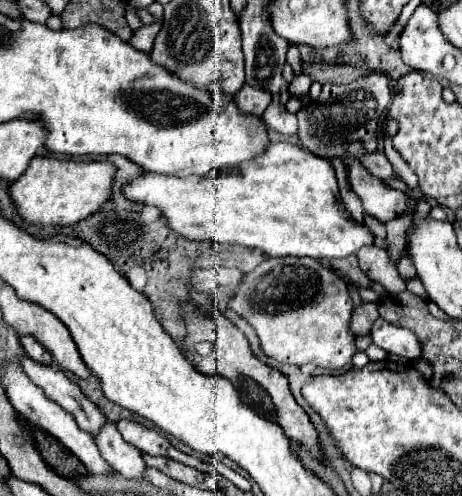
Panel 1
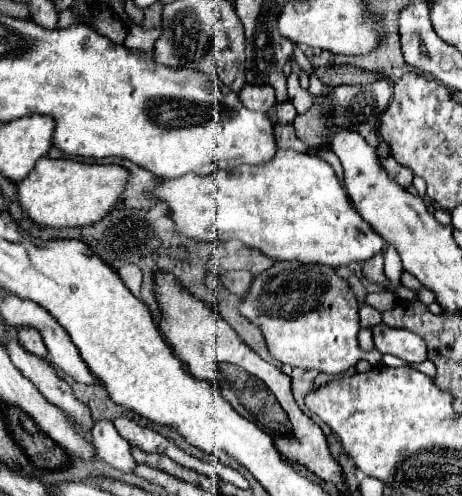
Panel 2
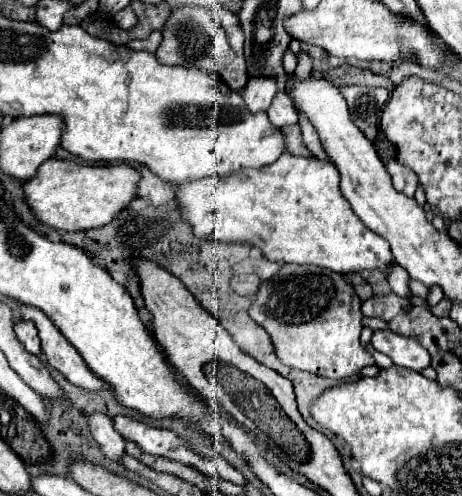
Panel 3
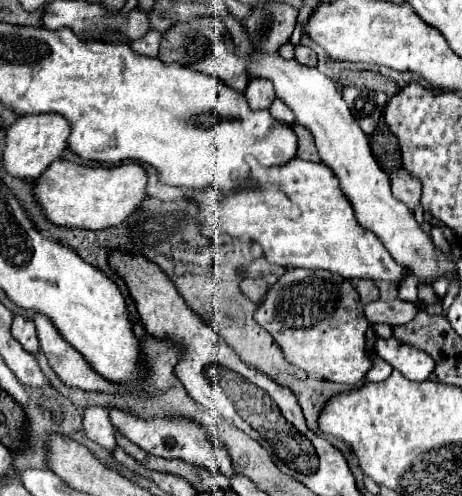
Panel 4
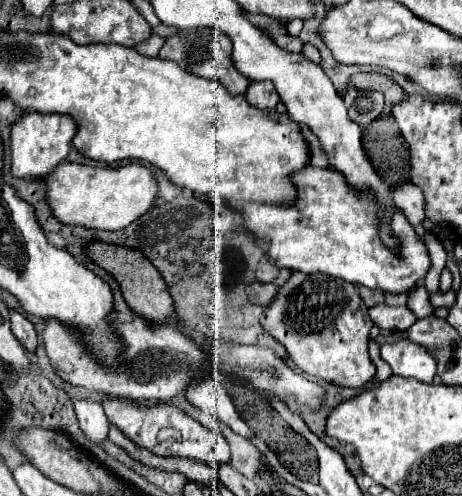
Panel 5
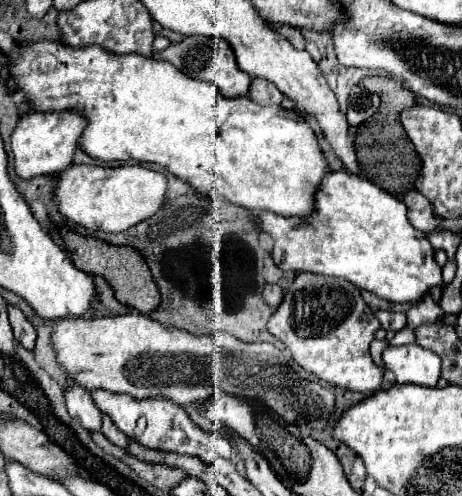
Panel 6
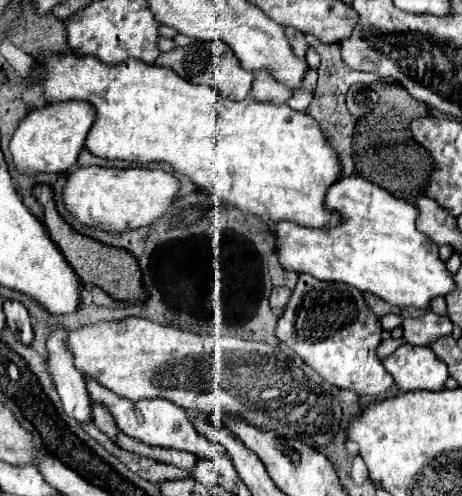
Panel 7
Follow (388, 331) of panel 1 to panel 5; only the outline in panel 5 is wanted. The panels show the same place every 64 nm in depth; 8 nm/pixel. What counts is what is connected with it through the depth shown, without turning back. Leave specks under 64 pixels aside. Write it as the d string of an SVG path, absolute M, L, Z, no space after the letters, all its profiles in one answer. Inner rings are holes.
M402 340L396 344L384 344L380 350L382 360L386 360L392 368L392 372L396 376L404 376L404 378L416 378L420 382L430 384L436 376L436 360L434 356L410 342L410 340Z

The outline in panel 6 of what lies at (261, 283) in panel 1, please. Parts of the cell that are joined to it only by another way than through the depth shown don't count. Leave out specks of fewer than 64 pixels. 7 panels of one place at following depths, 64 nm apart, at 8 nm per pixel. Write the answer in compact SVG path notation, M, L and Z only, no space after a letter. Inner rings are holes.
M308 272L298 274L294 284L286 290L280 308L270 318L268 330L288 346L292 358L304 370L316 374L320 380L354 392L376 392L382 388L384 370L376 366L370 356L370 344L374 340L376 330L380 330L380 322L376 320L374 312L366 306L366 302L360 296L360 290L354 284L328 276L312 276Z

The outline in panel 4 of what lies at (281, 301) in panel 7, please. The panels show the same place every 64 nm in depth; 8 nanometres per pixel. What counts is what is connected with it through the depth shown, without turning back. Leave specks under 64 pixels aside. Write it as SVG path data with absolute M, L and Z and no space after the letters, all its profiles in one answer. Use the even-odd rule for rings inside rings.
M244 278L244 282L240 284L240 290L254 302L260 304L260 300L264 300L264 296L268 294L268 284L264 280L252 280L252 278Z

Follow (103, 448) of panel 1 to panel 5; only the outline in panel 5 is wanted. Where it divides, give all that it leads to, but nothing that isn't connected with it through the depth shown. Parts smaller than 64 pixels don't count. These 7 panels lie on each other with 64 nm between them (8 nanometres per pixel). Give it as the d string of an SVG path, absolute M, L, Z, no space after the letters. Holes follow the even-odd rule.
M76 398L74 402L74 414L78 418L80 428L92 442L102 442L106 440L108 434L108 418L98 402L86 400L86 398Z

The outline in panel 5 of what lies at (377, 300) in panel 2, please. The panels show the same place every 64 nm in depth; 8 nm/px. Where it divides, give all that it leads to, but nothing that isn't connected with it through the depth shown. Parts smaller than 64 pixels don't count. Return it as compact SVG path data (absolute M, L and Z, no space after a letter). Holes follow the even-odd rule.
M388 304L370 308L370 318L376 322L376 326L392 332L406 330L416 322L414 314L406 306L388 306Z

